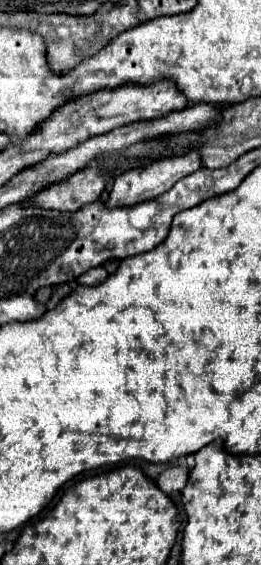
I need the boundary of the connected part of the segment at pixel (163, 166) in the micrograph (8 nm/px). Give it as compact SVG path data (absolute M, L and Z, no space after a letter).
M188 151L186 155L176 155L176 157L164 157L160 161L148 163L146 167L132 169L132 171L120 175L118 179L114 179L106 207L134 207L142 201L156 199L158 195L166 193L178 179L182 179L182 177L186 177L198 169L202 169L202 157L196 151Z

